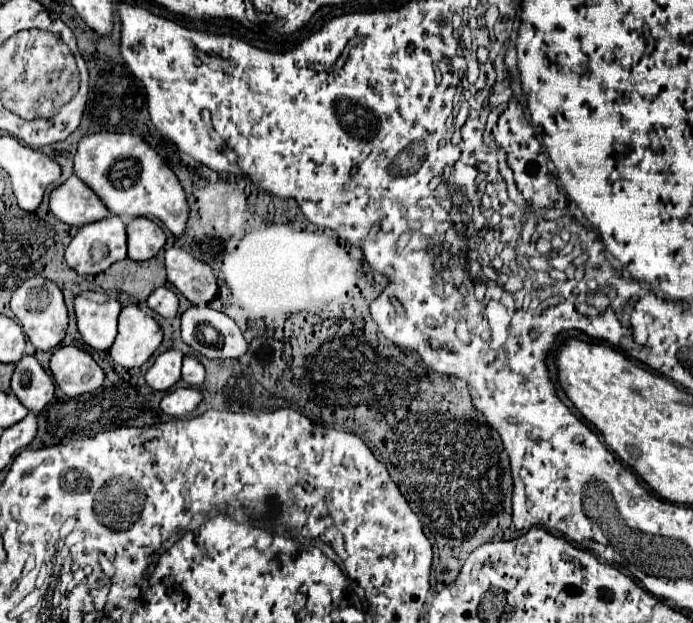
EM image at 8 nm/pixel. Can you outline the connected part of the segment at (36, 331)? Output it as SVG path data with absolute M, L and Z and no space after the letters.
M32 277L32 279L26 279L12 295L12 301L10 301L10 309L12 313L18 317L26 337L30 339L30 343L36 347L36 349L42 349L42 351L48 351L48 349L54 349L66 335L66 327L68 327L68 311L66 311L66 305L64 305L64 297L62 297L62 291L48 279L44 277Z

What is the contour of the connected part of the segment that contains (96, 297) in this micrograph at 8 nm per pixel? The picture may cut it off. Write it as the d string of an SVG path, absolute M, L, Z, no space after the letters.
M82 291L74 297L74 313L82 339L98 351L108 351L116 337L120 303L104 293Z

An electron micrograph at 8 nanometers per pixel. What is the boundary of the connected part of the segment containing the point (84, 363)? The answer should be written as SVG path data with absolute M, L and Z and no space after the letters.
M60 347L50 359L54 383L68 397L78 397L96 391L104 381L100 365L78 347Z

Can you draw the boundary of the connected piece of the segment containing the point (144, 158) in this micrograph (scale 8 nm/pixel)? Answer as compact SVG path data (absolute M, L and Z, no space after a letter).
M92 133L78 141L74 173L102 199L112 215L156 217L172 235L182 235L188 219L188 203L182 185L164 159L142 137L132 133Z

